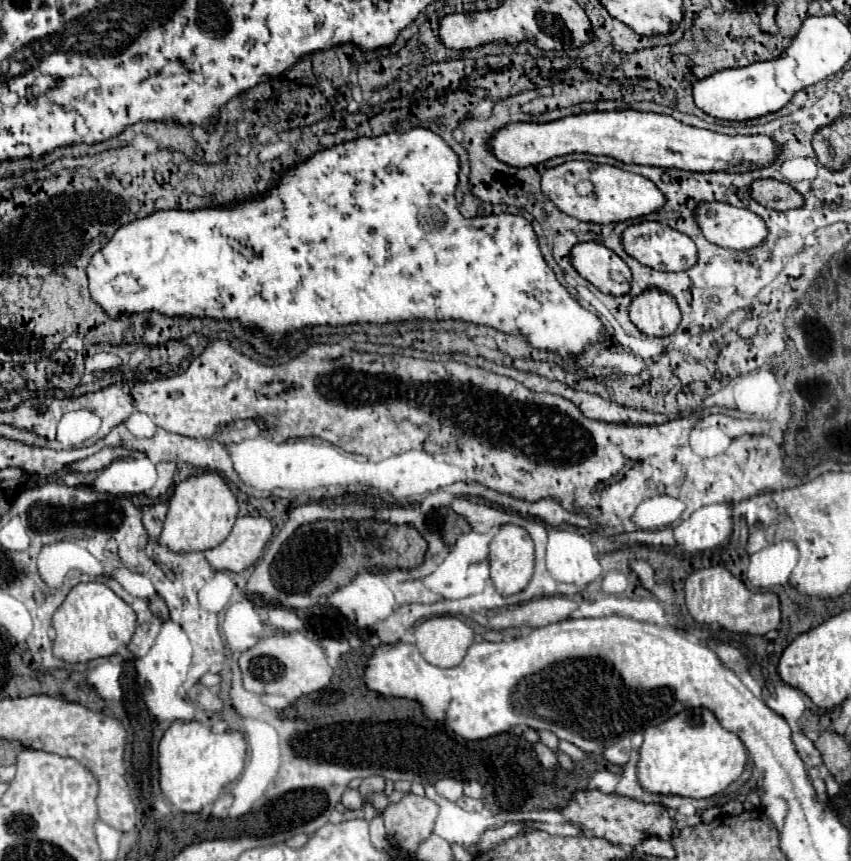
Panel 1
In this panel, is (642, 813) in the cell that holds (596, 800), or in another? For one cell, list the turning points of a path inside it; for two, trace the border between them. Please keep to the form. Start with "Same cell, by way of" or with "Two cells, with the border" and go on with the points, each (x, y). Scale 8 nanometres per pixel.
Same cell, by way of (619, 801)

